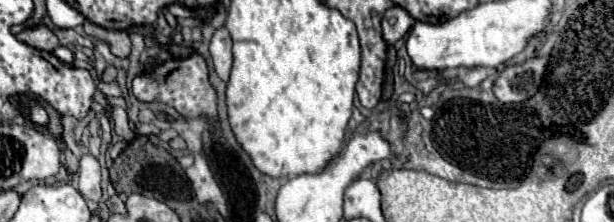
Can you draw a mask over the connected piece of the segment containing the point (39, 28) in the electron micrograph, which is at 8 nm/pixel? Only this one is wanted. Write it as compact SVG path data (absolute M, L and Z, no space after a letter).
M39 23L35 27L27 27L23 29L19 35L17 35L19 41L23 43L29 43L31 47L35 49L41 49L41 51L55 51L59 47L59 39L53 35L53 31L45 25L45 23Z

